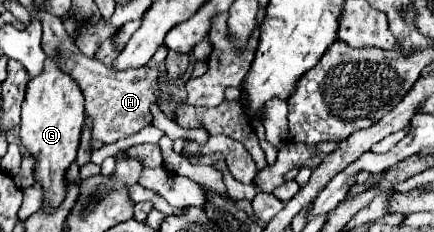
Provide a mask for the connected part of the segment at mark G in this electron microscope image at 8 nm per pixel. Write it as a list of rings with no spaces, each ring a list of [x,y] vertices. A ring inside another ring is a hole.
[[[55,59],[45,61],[45,69],[39,77],[31,79],[27,85],[27,95],[23,101],[21,111],[21,123],[19,123],[19,139],[21,145],[29,151],[31,157],[35,157],[37,165],[33,169],[35,183],[41,185],[43,191],[43,211],[53,213],[65,199],[67,193],[67,179],[65,173],[69,165],[77,157],[77,147],[83,131],[83,93],[73,77],[55,65]]]

